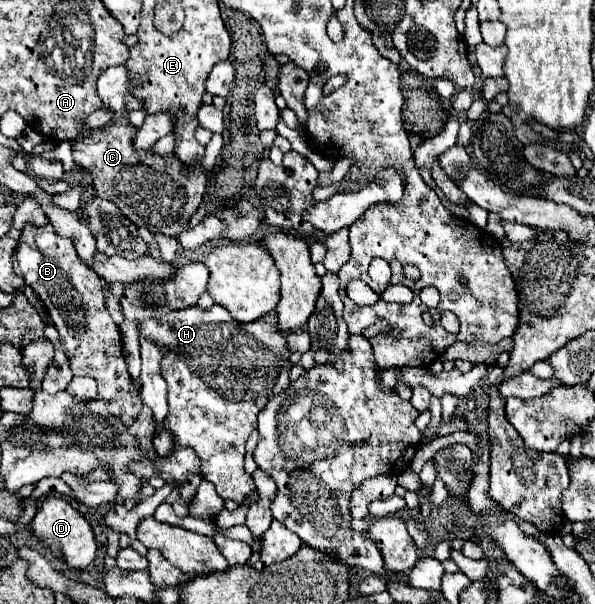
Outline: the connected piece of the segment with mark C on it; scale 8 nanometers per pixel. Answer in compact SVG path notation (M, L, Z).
M125 118L103 128L95 128L87 136L79 136L73 142L73 158L81 166L89 166L95 194L115 202L123 216L127 216L135 226L145 226L153 234L169 234L173 216L173 230L177 236L189 228L189 220L203 200L207 172L199 164L195 170L191 170L191 174L187 174L187 166L181 166L179 158L173 154L167 158L155 158L151 150L135 150L131 146L131 136L135 130L137 128L133 128Z

